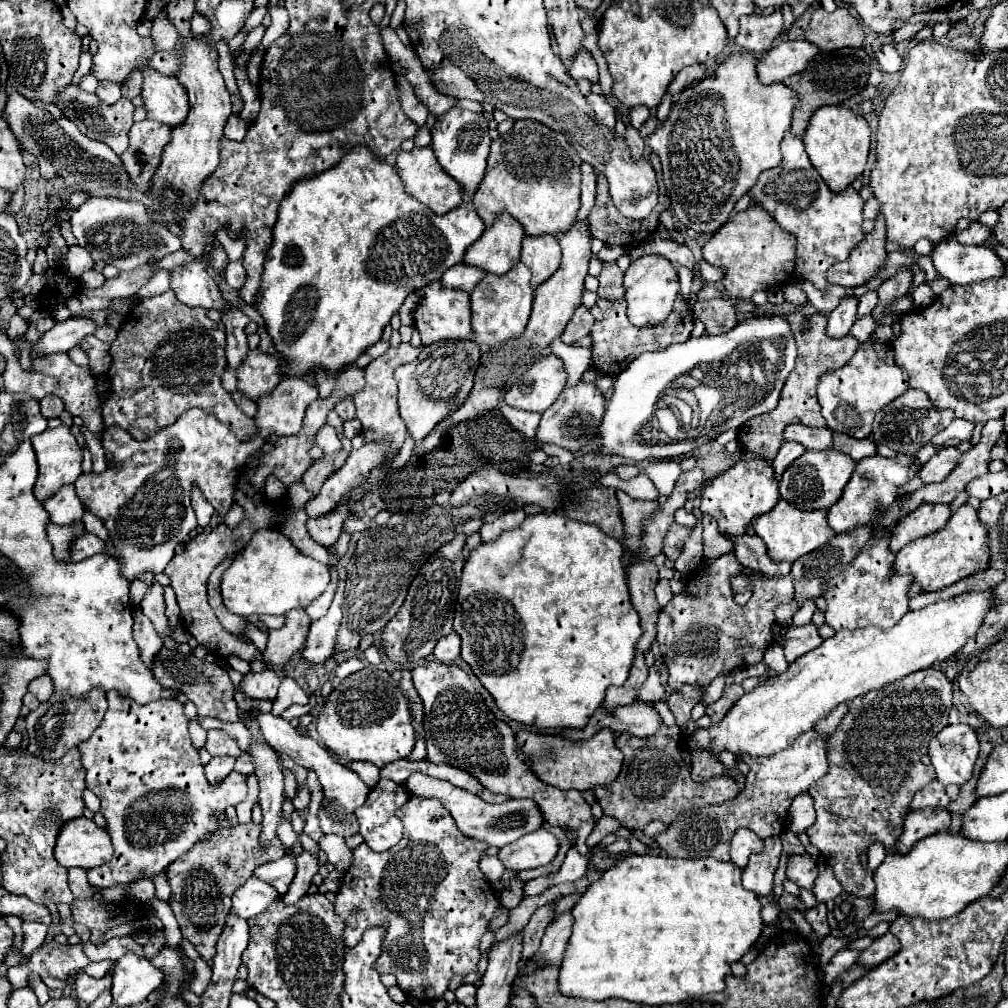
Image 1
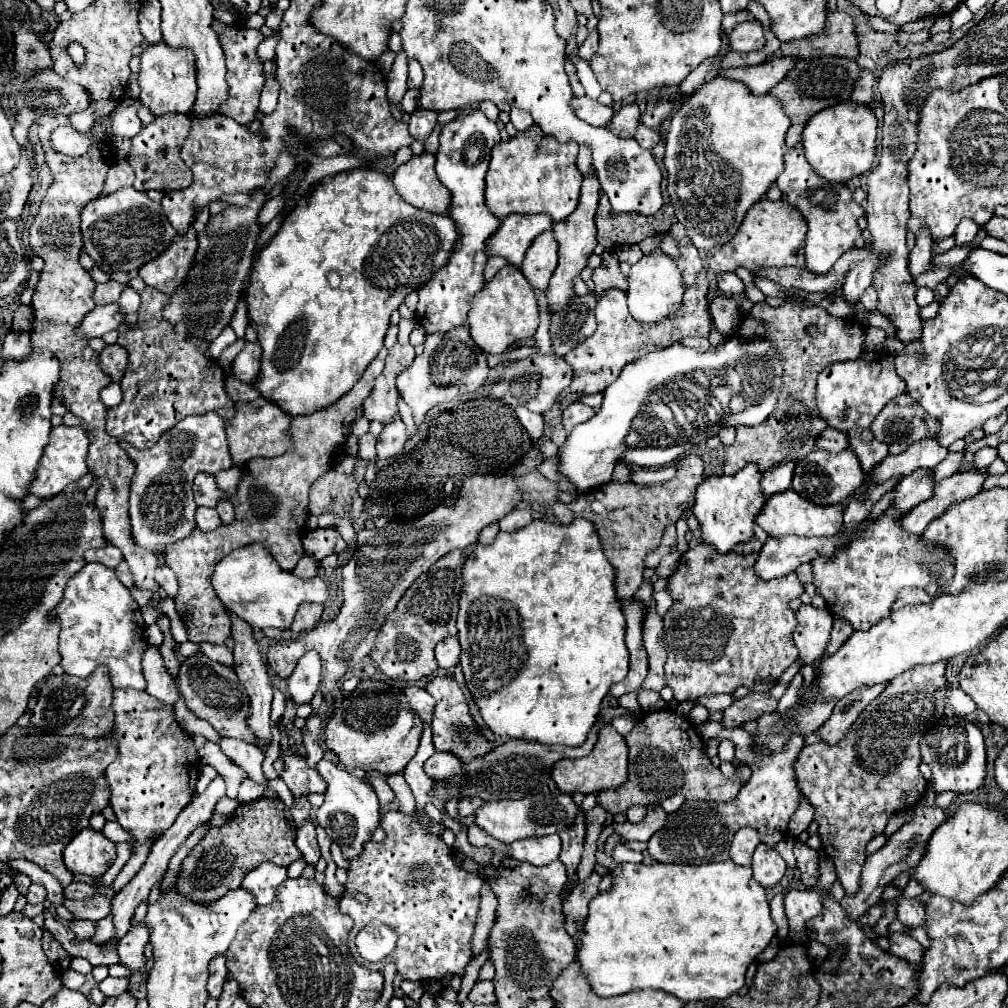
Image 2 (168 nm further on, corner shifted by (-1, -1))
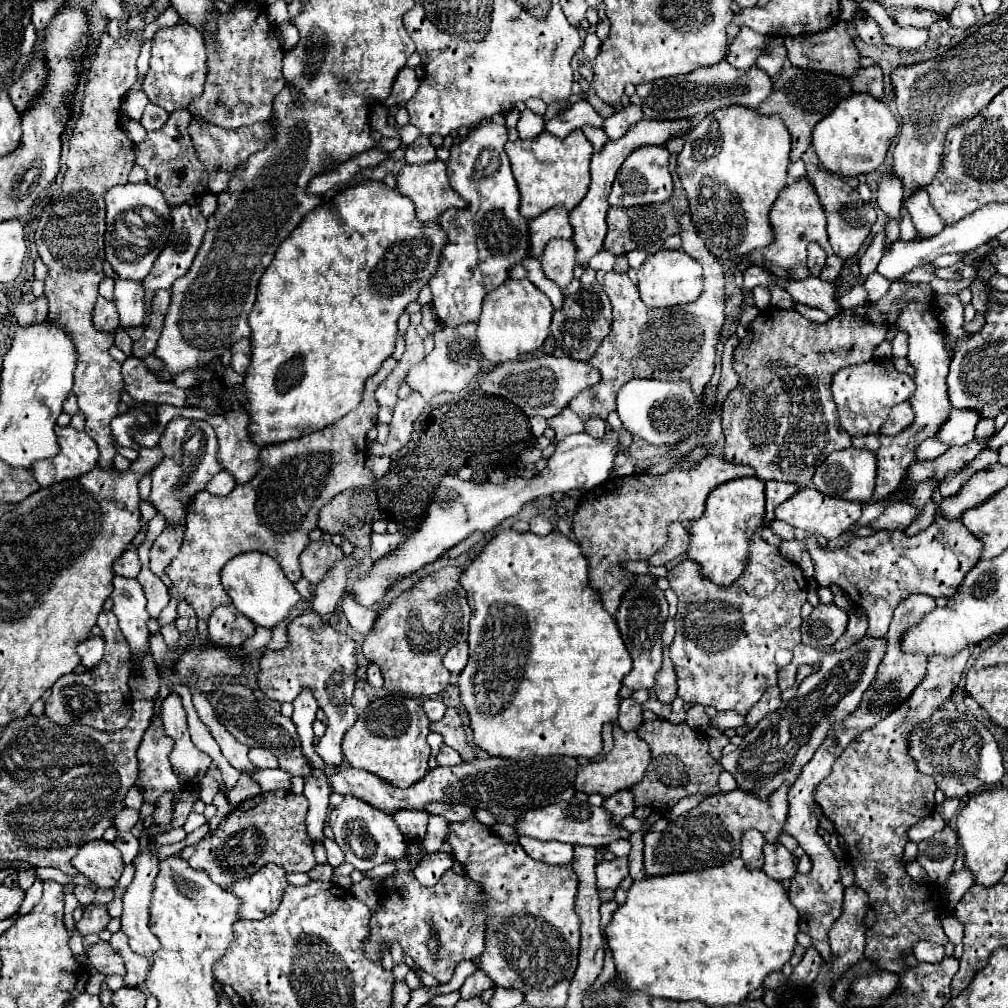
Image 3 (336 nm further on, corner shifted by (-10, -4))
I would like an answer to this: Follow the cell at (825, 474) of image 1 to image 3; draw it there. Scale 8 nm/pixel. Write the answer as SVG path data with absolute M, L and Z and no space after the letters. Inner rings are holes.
M847 448L839 452L831 452L827 460L817 468L813 476L813 486L831 498L843 498L843 500L857 500L857 502L867 502L873 496L875 488L875 470L877 470L877 460L875 454L869 450L859 450L859 448Z

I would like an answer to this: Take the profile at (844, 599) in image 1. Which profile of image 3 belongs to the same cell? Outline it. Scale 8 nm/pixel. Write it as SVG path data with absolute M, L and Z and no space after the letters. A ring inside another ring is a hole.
M935 520L927 530L919 532L915 536L907 536L903 530L879 530L867 538L853 538L851 544L841 550L823 550L811 542L815 542L815 538L807 536L807 544L811 550L809 554L815 564L815 582L819 586L827 586L827 588L839 586L855 606L863 608L863 612L867 614L867 622L869 622L867 636L875 636L875 638L885 638L891 618L893 618L893 610L909 594L951 598L955 594L957 586L963 582L965 574L977 564L979 554L983 550L981 542L971 532L967 532L967 528L963 528L963 524L959 520Z

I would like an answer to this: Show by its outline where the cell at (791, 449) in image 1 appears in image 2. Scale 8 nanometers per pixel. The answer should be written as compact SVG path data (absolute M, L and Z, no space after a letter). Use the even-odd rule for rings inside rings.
M794 463L792 465L778 465L778 469L768 469L762 473L762 495L772 497L780 491L790 489L794 477Z

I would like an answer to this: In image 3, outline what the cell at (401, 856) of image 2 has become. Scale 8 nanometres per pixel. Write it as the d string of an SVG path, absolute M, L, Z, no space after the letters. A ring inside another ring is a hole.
M409 854L403 860L393 860L393 864L397 870L381 882L383 896L371 916L371 932L363 944L363 952L369 960L377 962L383 958L385 946L391 948L399 942L403 952L411 956L419 968L439 982L449 982L459 962L479 958L485 948L483 892L479 892L479 884L471 884L471 880L461 878L451 870L447 870L435 886L421 886L413 874L417 864L413 864ZM475 904L479 904L479 912L475 912ZM431 932L439 936L439 952L427 948Z

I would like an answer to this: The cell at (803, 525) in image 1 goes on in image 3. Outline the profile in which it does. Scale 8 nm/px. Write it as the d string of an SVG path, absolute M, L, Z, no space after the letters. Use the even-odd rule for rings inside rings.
M803 486L791 500L785 500L779 508L775 508L775 518L791 524L795 530L803 532L819 532L827 540L837 538L841 532L845 532L851 524L855 524L861 516L861 504L859 502L847 502L841 498L829 498L821 492L817 492L813 486Z

